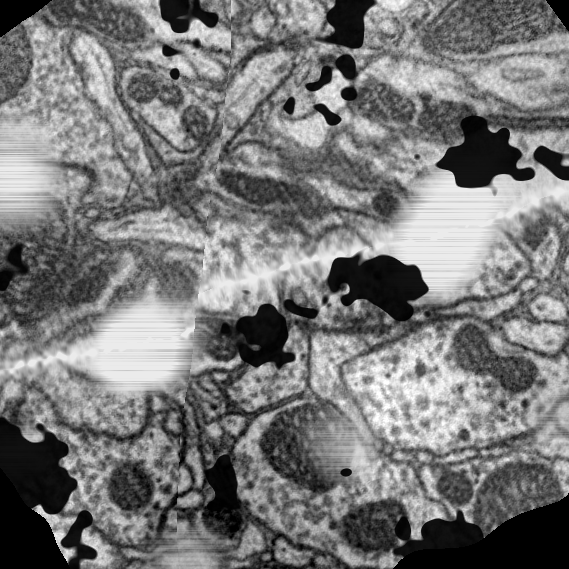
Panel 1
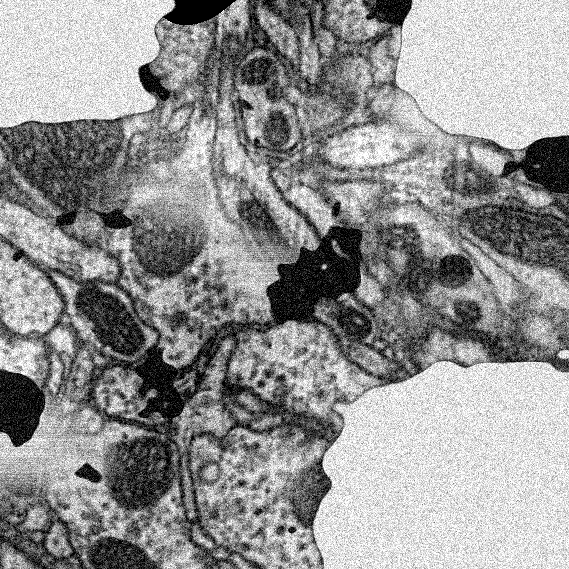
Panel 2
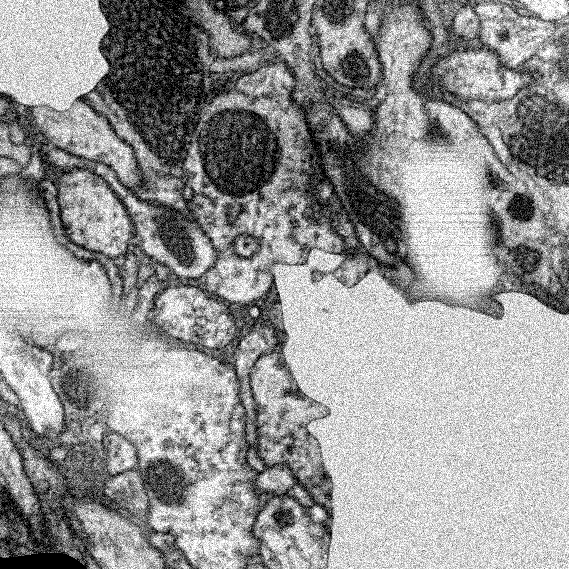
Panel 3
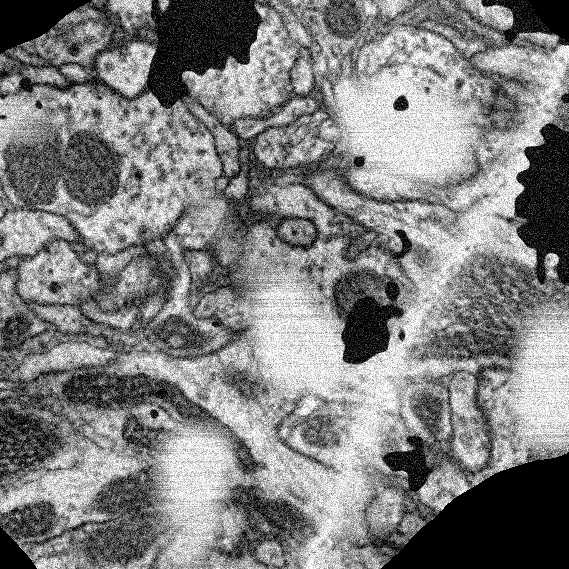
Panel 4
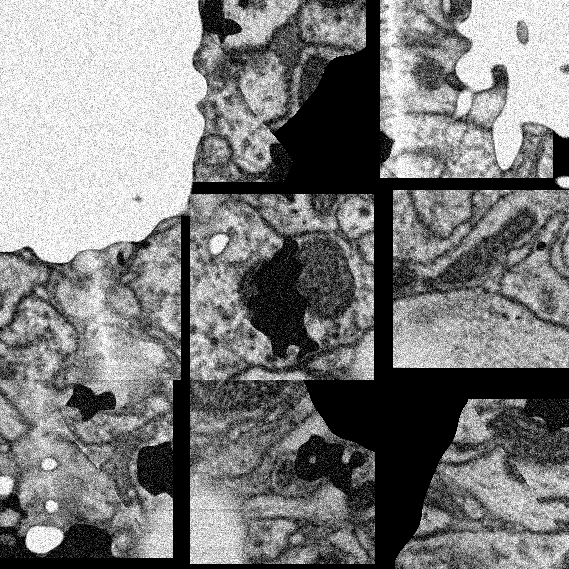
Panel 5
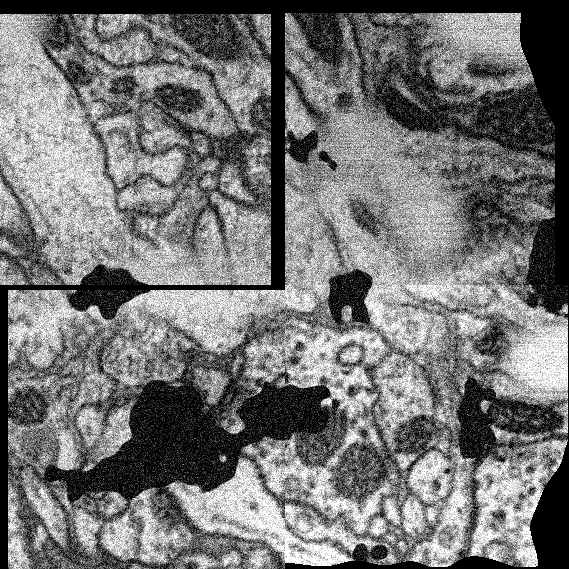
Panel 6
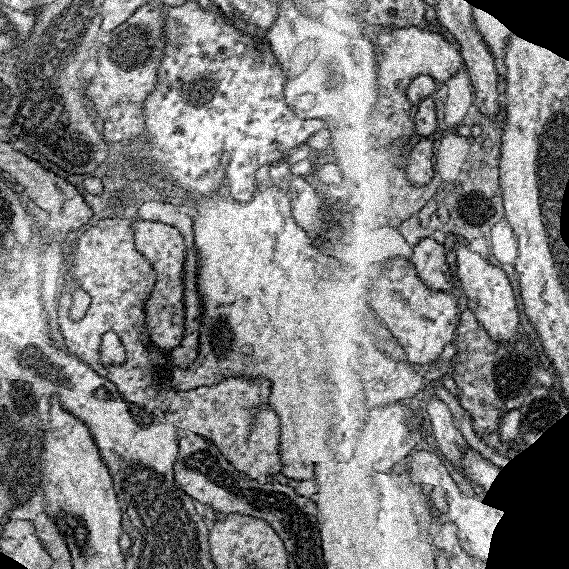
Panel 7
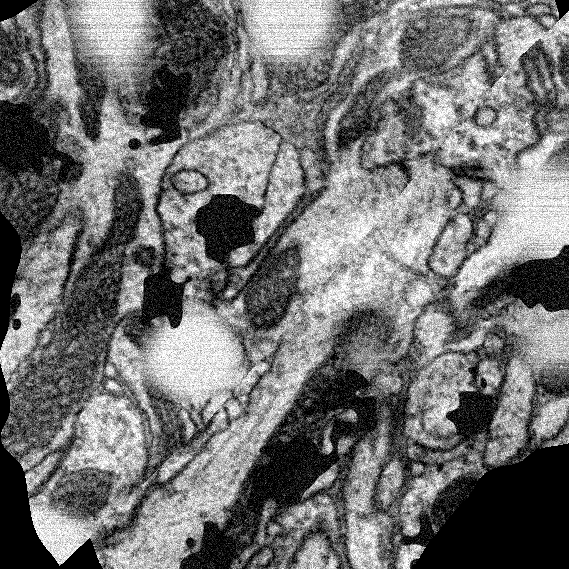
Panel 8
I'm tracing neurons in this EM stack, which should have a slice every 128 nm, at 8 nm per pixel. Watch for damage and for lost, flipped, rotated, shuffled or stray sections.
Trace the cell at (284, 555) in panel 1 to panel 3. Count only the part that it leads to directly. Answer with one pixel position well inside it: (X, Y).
(121, 455)

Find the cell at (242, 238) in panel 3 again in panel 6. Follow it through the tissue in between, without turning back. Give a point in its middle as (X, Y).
(208, 242)

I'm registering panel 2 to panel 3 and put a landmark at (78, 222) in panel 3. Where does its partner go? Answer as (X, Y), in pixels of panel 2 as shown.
(11, 306)

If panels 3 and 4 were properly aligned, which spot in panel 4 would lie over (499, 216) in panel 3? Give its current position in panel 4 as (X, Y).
(122, 413)

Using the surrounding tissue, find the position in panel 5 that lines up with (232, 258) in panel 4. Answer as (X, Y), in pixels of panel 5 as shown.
(92, 432)

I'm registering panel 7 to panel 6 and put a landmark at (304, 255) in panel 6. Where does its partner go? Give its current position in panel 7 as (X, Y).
(121, 266)

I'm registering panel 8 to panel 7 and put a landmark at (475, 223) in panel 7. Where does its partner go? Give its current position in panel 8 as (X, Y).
(547, 387)

